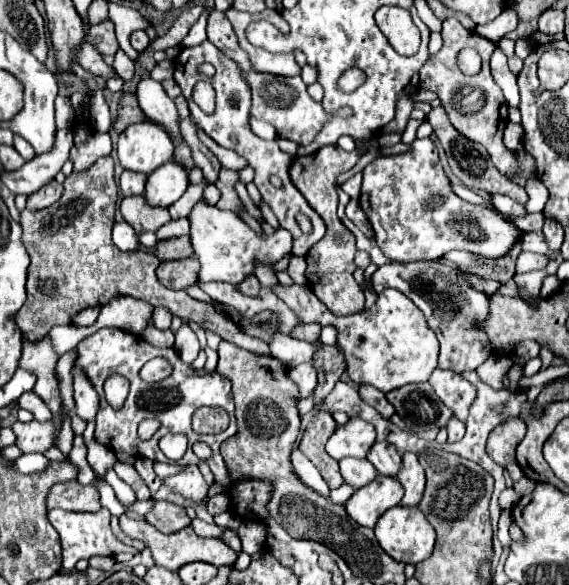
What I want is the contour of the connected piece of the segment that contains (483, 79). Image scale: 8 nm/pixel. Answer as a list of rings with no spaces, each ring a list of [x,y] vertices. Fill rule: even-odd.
[[[446,18],[442,22],[442,40],[444,40],[442,48],[434,56],[430,56],[428,62],[422,66],[420,86],[438,94],[442,108],[446,110],[452,126],[460,134],[464,134],[468,140],[482,144],[488,150],[494,166],[502,174],[514,172],[518,160],[514,158],[514,152],[508,152],[502,144],[502,132],[508,124],[508,112],[506,112],[508,104],[506,104],[502,90],[498,88],[498,84],[494,82],[494,78],[490,74],[490,54],[494,50],[494,44],[490,40],[466,30],[456,18]],[[466,46],[474,48],[482,58],[482,70],[474,76],[466,76],[458,68],[458,52]]]

